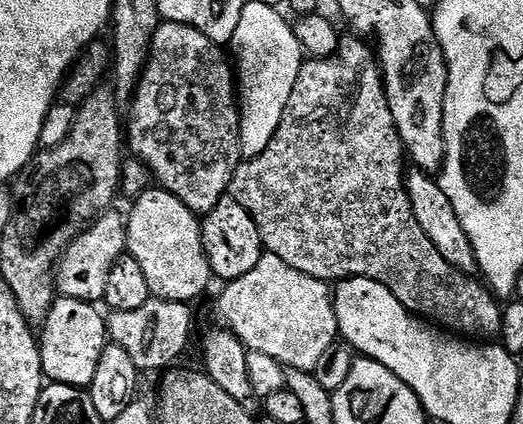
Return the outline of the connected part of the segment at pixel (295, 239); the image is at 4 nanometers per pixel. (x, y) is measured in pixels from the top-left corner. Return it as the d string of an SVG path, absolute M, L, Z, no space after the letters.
M341 39L334 56L305 59L298 74L298 82L294 82L294 94L290 94L286 114L282 114L282 122L278 126L274 138L270 138L270 146L266 146L266 150L262 150L262 154L258 154L253 160L244 160L237 166L228 186L227 195L232 196L234 202L238 202L238 206L242 206L242 210L246 210L250 214L250 218L254 218L265 249L271 255L282 258L282 262L286 262L286 266L290 266L310 278L318 278L325 282L352 280L356 276L373 280L390 289L394 298L398 298L398 302L402 302L402 306L406 306L406 310L413 316L429 321L461 338L475 338L480 342L491 341L493 338L499 337L500 327L504 321L501 301L479 279L473 278L469 273L459 272L454 266L450 266L450 262L446 262L446 258L442 258L442 254L438 254L434 242L430 242L430 238L426 238L422 226L418 226L418 218L414 218L414 210L410 206L410 198L404 185L406 179L404 143L396 129L394 114L390 114L390 102L386 98L384 77L380 74L377 53L371 47L368 49L364 45L367 43L363 39L352 39L356 40Z

